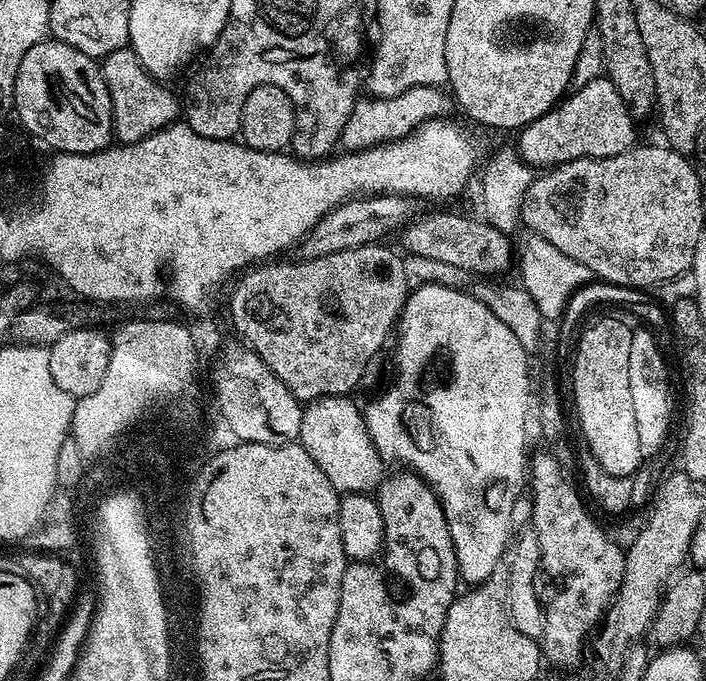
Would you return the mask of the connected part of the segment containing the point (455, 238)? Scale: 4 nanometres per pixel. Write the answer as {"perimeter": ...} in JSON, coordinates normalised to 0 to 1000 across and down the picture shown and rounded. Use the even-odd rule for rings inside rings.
{"perimeter":[[[618,311],[613,317],[599,317],[584,323],[565,342],[574,372],[652,391],[661,402],[674,408],[703,408],[707,407],[707,399],[717,398],[724,388],[727,392],[728,358],[725,364],[720,354],[724,352],[721,342],[707,341],[690,323],[667,323],[666,319],[650,317],[646,311]]]}

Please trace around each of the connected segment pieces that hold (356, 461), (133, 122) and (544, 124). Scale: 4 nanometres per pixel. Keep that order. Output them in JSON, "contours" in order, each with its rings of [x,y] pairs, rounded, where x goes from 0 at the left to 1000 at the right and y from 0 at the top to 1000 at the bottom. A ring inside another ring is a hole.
{"contours":[[[[458,581],[449,587],[438,587],[429,595],[428,626],[422,651],[450,678],[450,690],[462,696],[467,714],[473,714],[483,725],[527,725],[538,715],[540,705],[545,700],[545,677],[540,675],[535,661],[521,636],[516,618],[511,595],[504,595],[493,581]]],[[[186,69],[169,70],[146,84],[144,104],[150,126],[156,132],[159,188],[169,210],[188,211],[241,182],[251,181],[258,164],[256,148],[249,148],[249,141],[237,129],[237,122],[222,117],[193,90]]],[[[854,110],[830,126],[806,134],[786,159],[735,189],[732,200],[737,201],[728,207],[728,216],[755,248],[775,250],[826,229],[864,232],[870,226],[888,223],[902,210],[901,182],[902,178],[890,166],[890,157],[881,150],[870,120],[861,116],[860,110]]]]}

